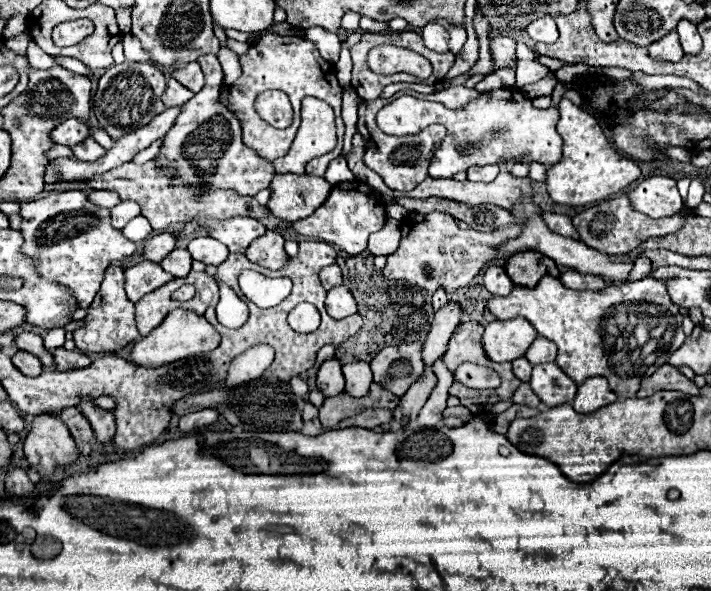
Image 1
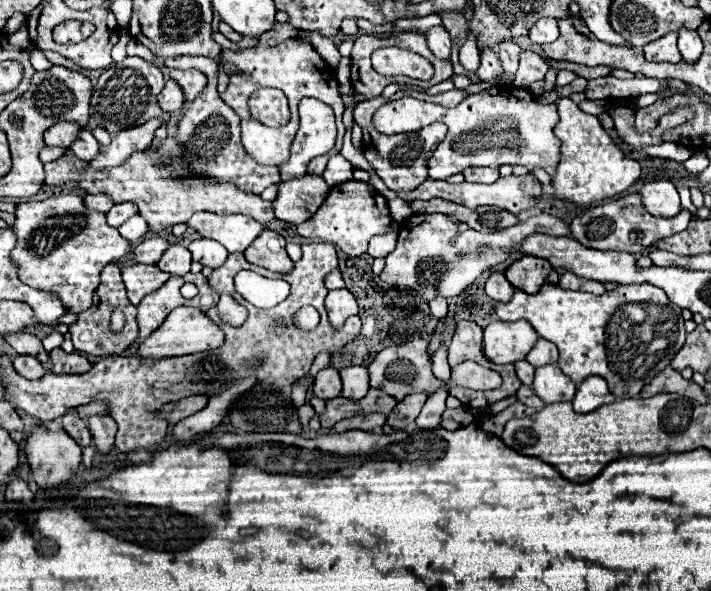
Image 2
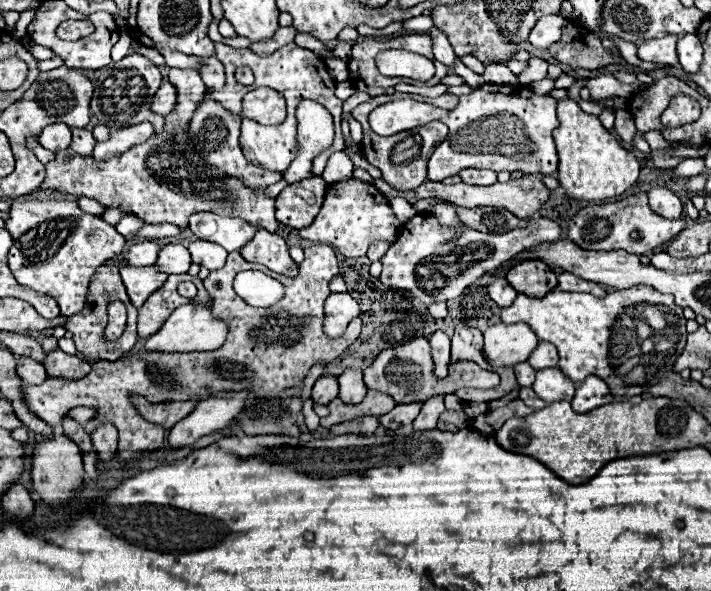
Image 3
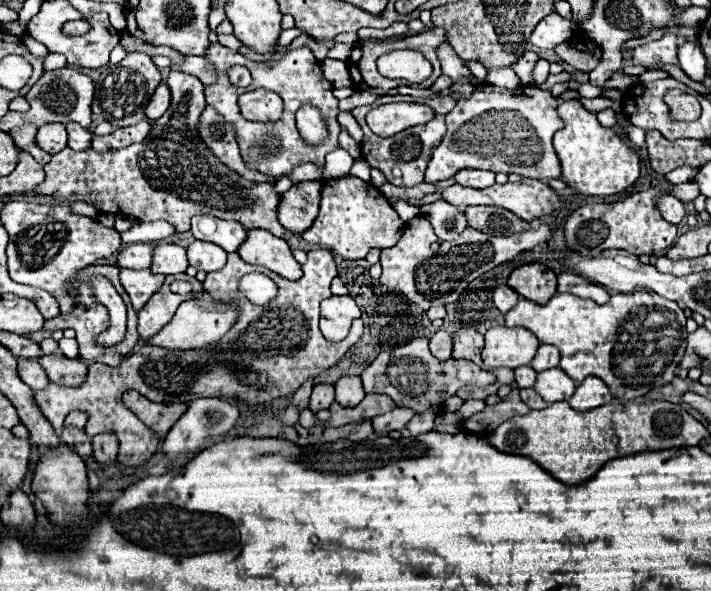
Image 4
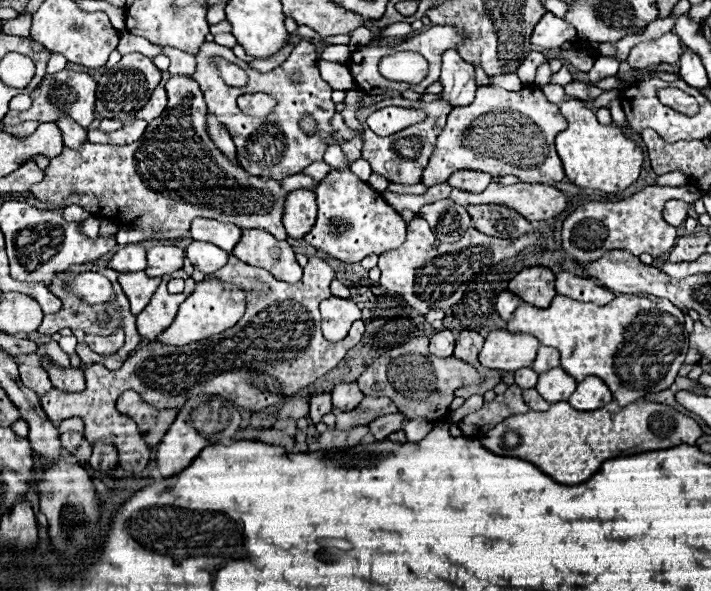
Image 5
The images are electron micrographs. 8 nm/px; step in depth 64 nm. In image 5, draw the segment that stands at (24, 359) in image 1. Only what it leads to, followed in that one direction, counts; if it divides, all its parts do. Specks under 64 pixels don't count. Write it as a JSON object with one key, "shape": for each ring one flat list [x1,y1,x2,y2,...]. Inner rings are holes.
{"shape":[[18,364,20,368,20,380,26,388,30,388,32,392,36,392,38,396,44,396,44,392,52,390,52,382,48,380,48,372,40,366,32,366,32,364]]}

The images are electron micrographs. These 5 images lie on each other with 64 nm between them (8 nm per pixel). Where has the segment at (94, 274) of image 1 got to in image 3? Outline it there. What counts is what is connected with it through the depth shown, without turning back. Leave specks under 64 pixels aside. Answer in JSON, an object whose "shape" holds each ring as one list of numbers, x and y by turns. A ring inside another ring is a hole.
{"shape":[[74,200,12,202,8,216,6,230,14,240,8,264,14,278,36,292,52,296,60,304,62,316,72,316,84,308,94,270,124,250,124,236,114,226,104,224,100,216,84,214]]}

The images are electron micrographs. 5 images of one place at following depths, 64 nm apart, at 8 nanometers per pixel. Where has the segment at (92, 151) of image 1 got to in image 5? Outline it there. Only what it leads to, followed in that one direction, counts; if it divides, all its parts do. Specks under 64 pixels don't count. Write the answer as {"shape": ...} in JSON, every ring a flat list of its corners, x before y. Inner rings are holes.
{"shape":[[64,116,64,118,60,118,56,122,56,126,62,132,64,146,68,146,68,148,80,148,86,142,86,130,80,124,76,124,72,118]]}

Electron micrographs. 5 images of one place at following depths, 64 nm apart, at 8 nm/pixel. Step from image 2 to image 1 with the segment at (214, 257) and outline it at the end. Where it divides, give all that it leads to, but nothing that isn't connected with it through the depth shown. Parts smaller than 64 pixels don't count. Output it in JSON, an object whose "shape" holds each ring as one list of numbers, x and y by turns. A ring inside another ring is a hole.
{"shape":[[200,236,190,240,188,252,192,254,194,260,200,260,210,266,220,266,228,258,228,248,210,236]]}

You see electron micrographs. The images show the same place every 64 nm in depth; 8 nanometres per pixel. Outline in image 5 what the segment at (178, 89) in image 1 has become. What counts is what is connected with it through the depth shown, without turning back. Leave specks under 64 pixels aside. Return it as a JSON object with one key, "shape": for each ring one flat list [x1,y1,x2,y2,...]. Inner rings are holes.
{"shape":[[158,86,158,88,152,92,148,104,146,104,142,110,136,112,136,118,142,118,142,120,148,120,148,122,150,122,150,120,154,120,156,116,162,116,164,108,166,108,166,90,164,90,164,86]]}

